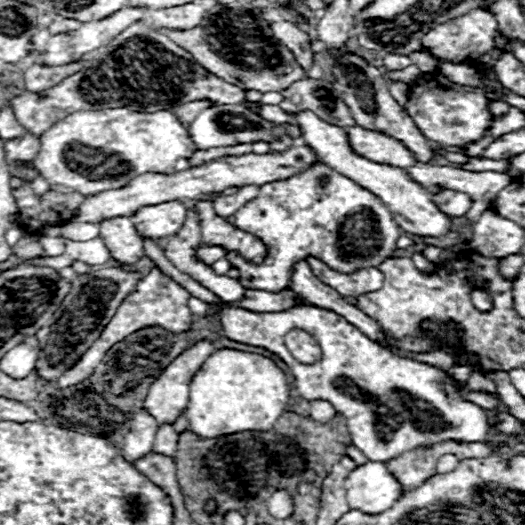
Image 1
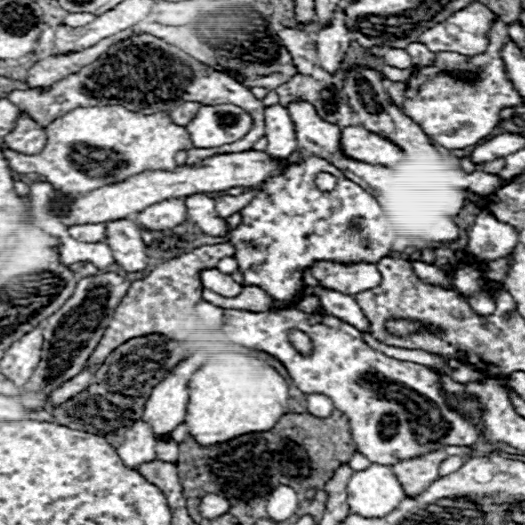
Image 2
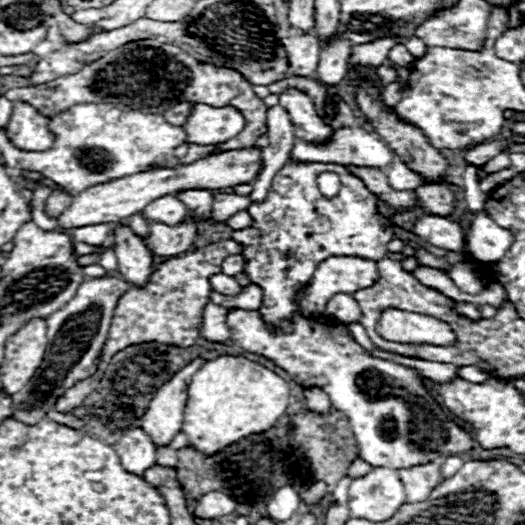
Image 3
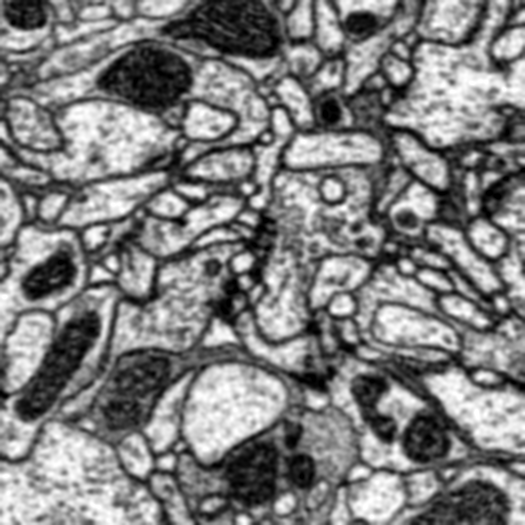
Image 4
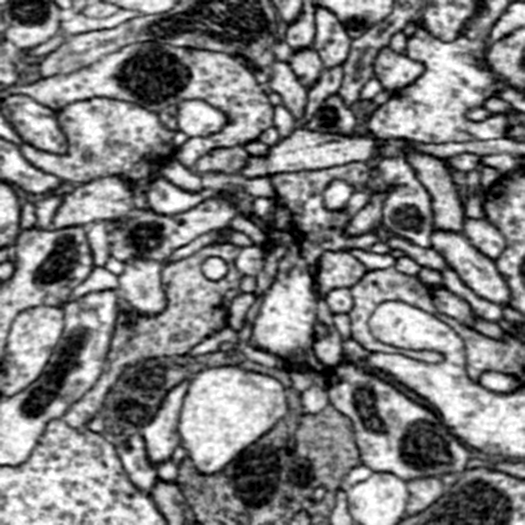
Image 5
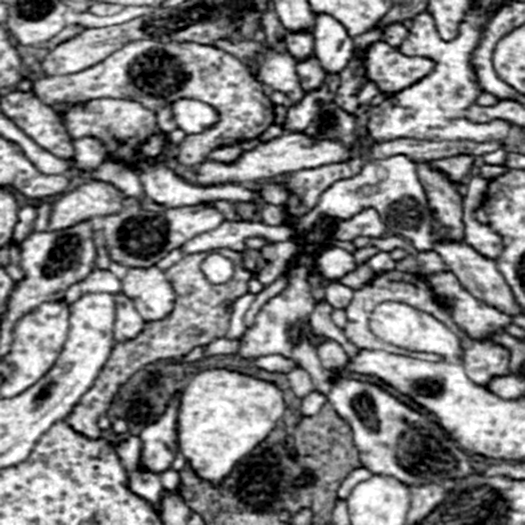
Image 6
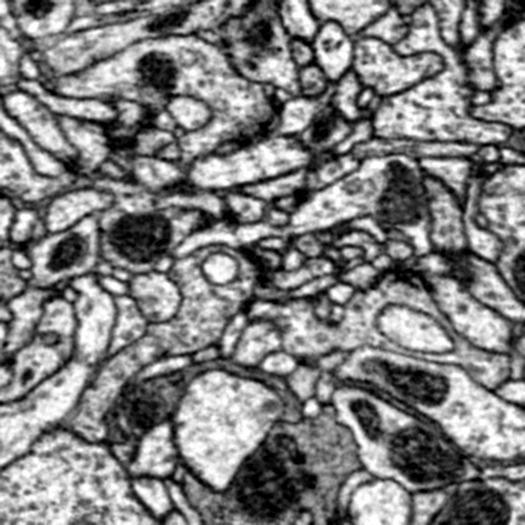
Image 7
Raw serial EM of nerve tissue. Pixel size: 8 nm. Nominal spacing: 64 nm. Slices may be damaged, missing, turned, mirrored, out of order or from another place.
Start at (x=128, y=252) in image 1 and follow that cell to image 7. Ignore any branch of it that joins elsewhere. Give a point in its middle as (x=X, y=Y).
(x=158, y=298)

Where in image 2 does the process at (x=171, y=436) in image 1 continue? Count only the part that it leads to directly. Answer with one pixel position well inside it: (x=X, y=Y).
(x=167, y=450)

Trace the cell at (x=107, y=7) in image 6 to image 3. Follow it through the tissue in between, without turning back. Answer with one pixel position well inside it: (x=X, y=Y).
(x=90, y=16)

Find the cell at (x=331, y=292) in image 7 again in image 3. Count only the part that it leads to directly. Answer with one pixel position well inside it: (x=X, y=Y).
(x=342, y=307)

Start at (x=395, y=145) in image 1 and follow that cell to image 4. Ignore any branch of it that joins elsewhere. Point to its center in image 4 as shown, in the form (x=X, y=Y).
(x=325, y=149)

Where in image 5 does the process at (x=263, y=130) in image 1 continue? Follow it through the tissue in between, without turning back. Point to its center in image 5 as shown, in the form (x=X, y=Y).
(x=197, y=119)

